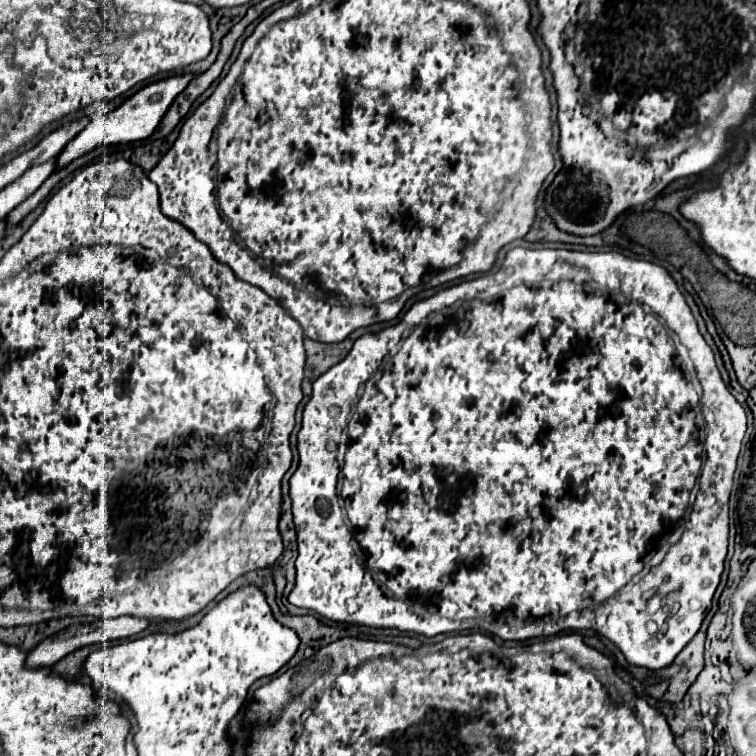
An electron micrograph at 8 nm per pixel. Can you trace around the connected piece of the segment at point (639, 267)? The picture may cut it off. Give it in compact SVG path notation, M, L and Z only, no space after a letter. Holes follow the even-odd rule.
M564 248L510 249L500 271L488 273L474 281L464 281L456 287L442 289L428 299L416 301L396 325L390 325L378 333L366 333L356 339L346 359L314 381L312 397L304 407L302 427L298 431L300 463L290 477L292 515L298 535L298 557L296 585L288 601L332 621L376 629L400 629L426 637L484 627L484 631L500 639L526 641L532 637L550 637L567 629L590 628L608 637L624 653L628 663L658 671L672 665L676 655L698 633L702 619L712 605L714 591L720 583L728 551L728 501L744 433L744 407L722 383L720 371L716 369L714 353L700 335L696 319L676 281L664 267L639 257L624 256L615 250L590 253ZM360 385L364 385L364 391L356 405L358 419L354 417L358 427L348 431L348 447L340 465L334 455L338 455L338 443L348 424L348 407L358 397ZM332 405L338 405L342 409L340 417L336 419L328 413ZM682 517L683 520L688 519L686 531L685 522L677 525L668 535L668 546L658 546L656 549L656 543L662 537L662 529L670 529L670 525L678 523ZM642 577L644 579L632 589L620 590L626 583L634 584ZM652 593L666 595L666 607L660 609L660 613L656 615L646 613L646 603ZM648 621L656 621L658 631L654 635L646 631Z

